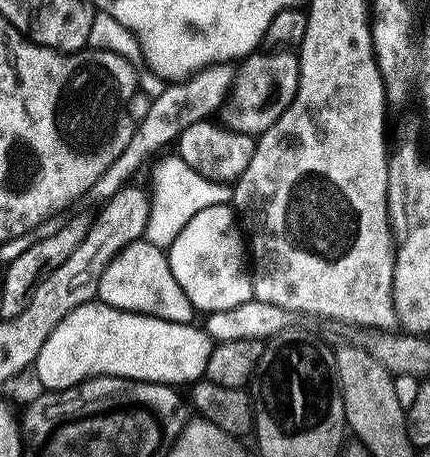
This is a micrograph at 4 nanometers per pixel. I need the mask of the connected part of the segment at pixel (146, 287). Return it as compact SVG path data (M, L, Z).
M140 238L130 243L106 266L98 282L97 298L109 307L121 311L135 311L137 315L155 315L157 319L173 323L194 323L196 308L180 289L180 281L170 268L170 260L163 248Z

